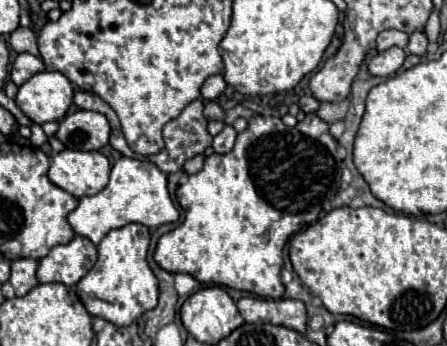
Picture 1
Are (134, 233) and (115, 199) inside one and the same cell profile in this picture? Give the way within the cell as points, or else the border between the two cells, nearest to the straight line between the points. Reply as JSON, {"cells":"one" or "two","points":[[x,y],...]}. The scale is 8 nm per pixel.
{"cells":"two","points":[[97,246],[110,231],[121,229],[130,223],[141,223],[150,229]]}

